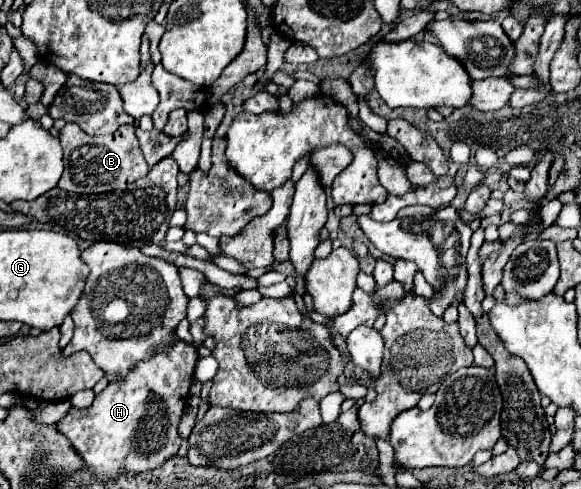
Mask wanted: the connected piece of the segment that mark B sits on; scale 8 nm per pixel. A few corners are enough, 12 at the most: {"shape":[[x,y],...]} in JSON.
{"shape":[[66,123],[68,193],[124,189],[148,173],[132,125],[92,137]]}

